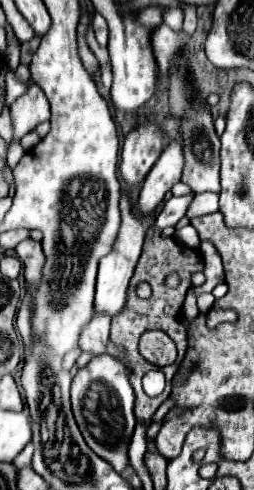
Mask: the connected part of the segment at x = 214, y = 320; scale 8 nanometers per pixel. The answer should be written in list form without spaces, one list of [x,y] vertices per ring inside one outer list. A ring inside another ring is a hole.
[[[210,309],[206,313],[206,325],[208,327],[216,327],[218,323],[224,323],[224,321],[236,321],[236,311],[232,309]]]

